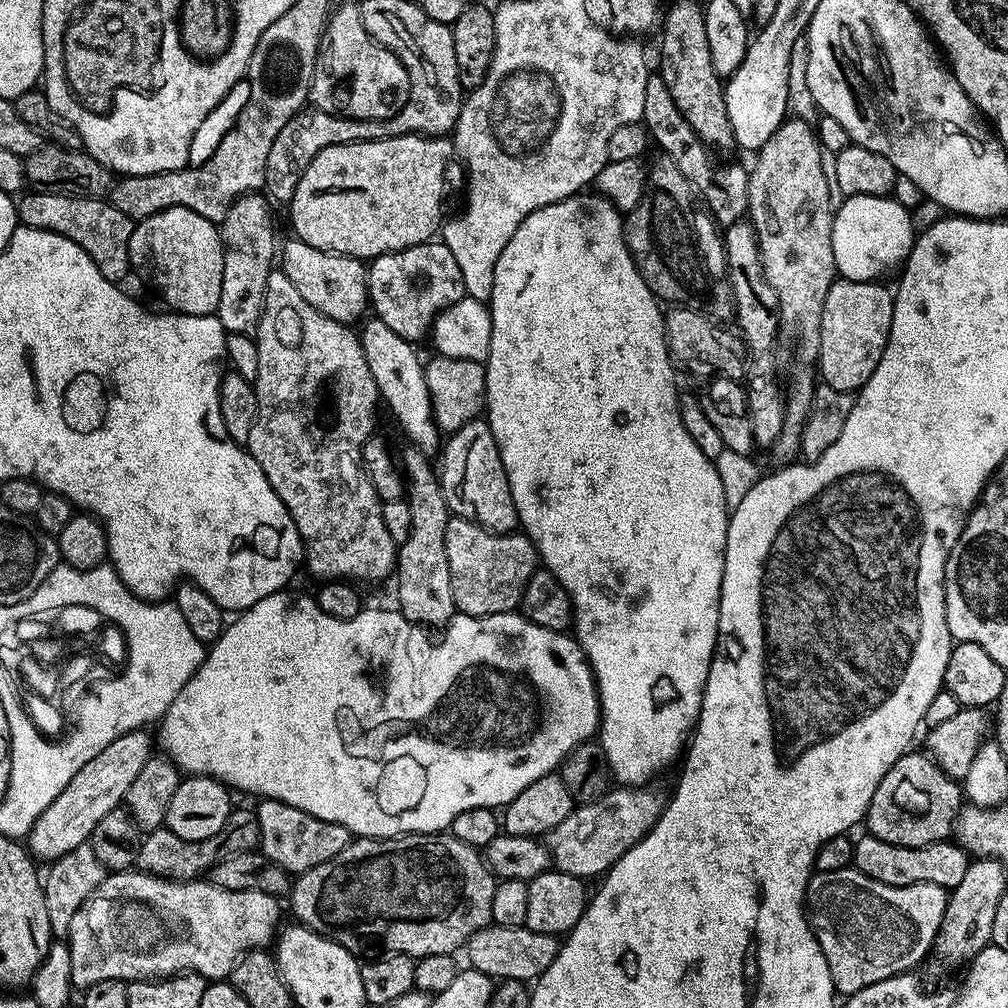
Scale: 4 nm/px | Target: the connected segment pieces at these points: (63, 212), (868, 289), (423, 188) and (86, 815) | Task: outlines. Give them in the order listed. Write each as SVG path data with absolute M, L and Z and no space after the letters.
M32 190L23 193L24 201L18 204L18 216L25 225L31 228L46 228L49 232L57 232L66 238L82 245L92 256L92 261L102 270L102 274L108 280L119 281L120 276L130 272L128 251L130 250L130 238L134 227L134 220L123 208L117 208L115 203L104 201L92 194L72 194L76 196L63 196L60 190Z
M837 278L826 294L824 308L820 312L820 354L818 357L818 376L823 383L837 388L839 392L855 393L874 374L882 354L886 350L886 342L890 334L892 321L893 293L883 288L883 283L867 280L845 280Z
M423 134L424 136L401 136L386 137L381 140L358 140L352 143L330 144L317 154L306 166L306 170L300 173L300 181L296 183L296 189L291 192L292 200L292 228L297 237L306 241L310 246L321 248L327 252L341 252L344 256L359 256L361 258L375 258L383 252L397 252L402 248L409 248L415 244L423 244L431 241L432 236L437 235L442 224L440 211L444 208L444 179L448 176L448 163L454 160L454 144L451 139L440 134Z
M130 731L110 742L96 758L90 759L74 775L70 784L58 794L58 798L43 810L26 837L26 847L37 861L57 860L62 858L62 854L70 854L70 850L89 843L94 826L102 822L102 817L124 804L124 795L130 790L130 782L142 774L142 766L146 766L148 757L154 752L153 737L151 740L146 732Z

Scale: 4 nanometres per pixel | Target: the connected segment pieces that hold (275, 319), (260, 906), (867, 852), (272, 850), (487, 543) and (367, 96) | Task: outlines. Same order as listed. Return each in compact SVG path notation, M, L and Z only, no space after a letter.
M273 270L268 276L268 290L264 293L264 312L260 315L258 333L255 337L256 349L258 350L258 374L255 378L256 401L258 410L256 411L256 421L254 430L250 430L250 438L247 442L247 449L252 456L262 466L270 486L282 498L282 502L288 507L288 513L294 518L294 522L300 531L300 537L304 540L304 560L306 568L309 568L316 576L320 578L353 578L359 580L380 580L383 576L391 577L393 575L398 559L398 545L394 538L390 536L390 530L386 528L384 521L384 505L380 495L376 492L375 485L372 484L371 477L364 469L361 457L356 456L352 451L359 449L363 441L373 435L372 427L376 424L376 403L381 403L382 397L378 386L374 380L374 374L371 373L367 362L367 356L364 348L360 345L360 337L347 324L339 324L334 318L322 314L290 282L290 278L283 270Z
M125 870L105 875L104 880L100 883L99 888L92 893L91 900L88 901L83 911L74 914L74 922L70 922L66 943L69 948L76 950L85 948L88 952L77 951L74 956L75 963L78 965L78 972L86 978L88 984L102 982L103 980L122 980L131 982L133 980L150 980L153 978L167 978L186 972L197 972L203 976L205 981L220 982L225 978L231 977L232 968L237 960L241 960L247 952L263 949L265 946L273 943L274 937L278 932L280 920L280 903L281 901L275 896L263 892L262 890L226 890L222 886L213 884L204 878L195 880L164 880L160 876L151 876L148 872L139 870Z
M864 834L861 840L855 841L852 849L852 864L862 874L874 878L878 882L886 882L890 886L910 886L911 884L937 884L945 890L951 890L962 882L970 863L970 856L965 849L956 842L941 842L939 844L927 844L921 848L907 848L890 842L882 842L877 836Z
M261 799L254 811L260 827L259 851L289 874L299 874L337 856L350 842L350 833L340 824L326 822L277 800Z
M453 515L446 526L446 558L450 562L450 586L454 586L456 610L465 616L516 612L525 599L530 578L538 570L536 545L527 535L519 531L489 532L458 515Z
M359 3L344 4L335 9L328 18L324 39L320 42L320 57L316 60L316 73L312 79L310 100L317 109L339 113L359 120L386 120L395 117L404 108L412 92L412 76L409 65L399 60L389 48L383 48L366 30L362 22Z

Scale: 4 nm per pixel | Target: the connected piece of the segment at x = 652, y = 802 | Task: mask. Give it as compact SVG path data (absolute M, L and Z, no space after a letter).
M616 786L592 803L581 803L554 830L546 834L548 852L559 871L589 878L603 877L609 868L636 845L660 821L664 812L666 792L653 786Z

